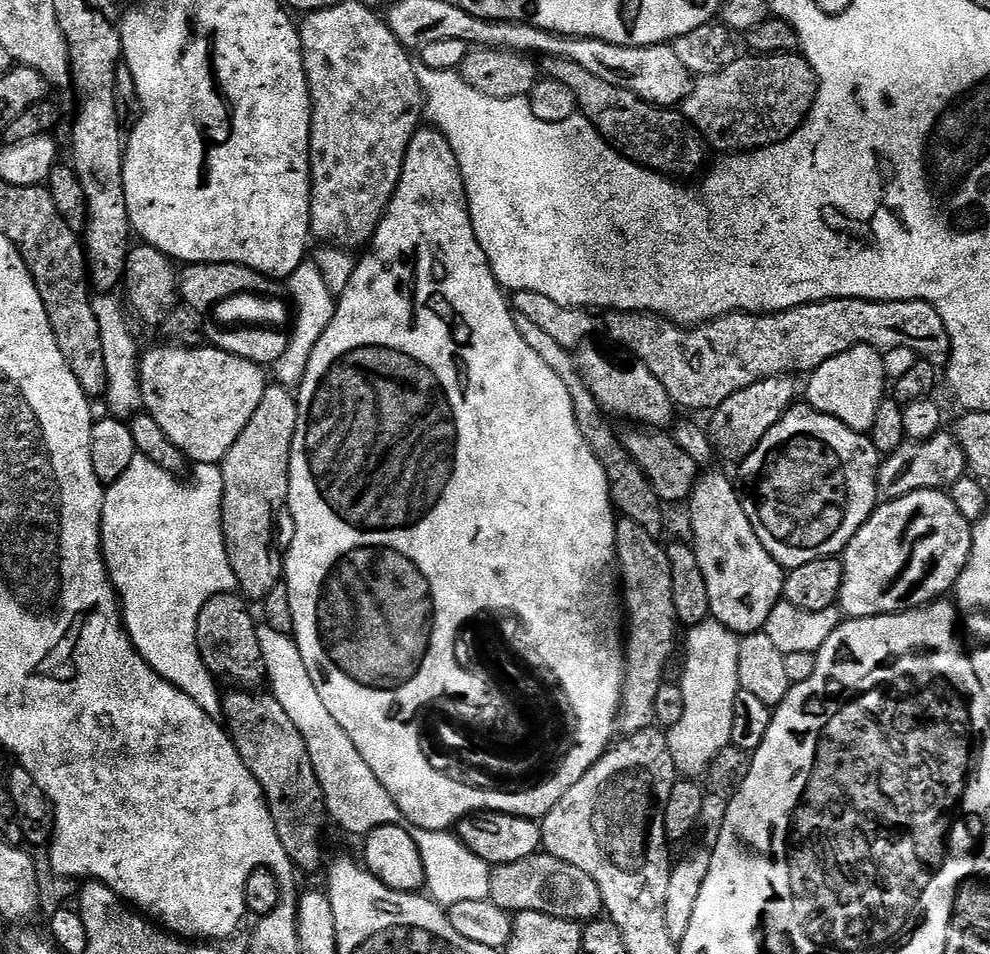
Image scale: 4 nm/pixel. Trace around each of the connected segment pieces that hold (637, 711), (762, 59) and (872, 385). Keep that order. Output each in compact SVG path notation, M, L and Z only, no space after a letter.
M621 519L616 525L616 559L622 581L622 600L626 605L626 667L624 669L624 700L620 704L619 731L624 734L641 732L656 724L655 698L661 684L665 683L664 667L672 652L672 639L676 636L678 621L674 610L674 594L670 582L670 562L665 545L651 536L633 520Z
M759 54L741 55L732 65L709 76L699 77L689 88L682 103L682 114L697 132L706 137L720 154L739 154L754 152L758 148L768 148L780 144L787 136L799 130L813 101L816 100L816 75L803 56L799 54L777 54L761 56Z
M859 344L818 366L807 377L807 407L818 410L830 418L838 418L850 430L871 433L874 426L874 414L878 414L878 406L886 399L884 384L884 357L877 349Z

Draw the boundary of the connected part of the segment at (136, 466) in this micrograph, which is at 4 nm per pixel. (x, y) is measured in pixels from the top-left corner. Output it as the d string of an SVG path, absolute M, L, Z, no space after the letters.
M137 454L126 474L122 474L118 482L107 485L100 523L100 546L108 577L116 590L124 630L136 653L163 680L192 698L208 716L216 718L222 712L222 692L200 657L196 638L198 614L202 614L202 606L206 606L210 598L235 593L237 586L224 541L224 475L220 464L198 464L194 471L192 480L180 480L184 478L162 470L162 466L154 466L150 458Z

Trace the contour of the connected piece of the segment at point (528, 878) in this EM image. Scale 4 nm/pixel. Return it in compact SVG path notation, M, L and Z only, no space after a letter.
M547 854L522 858L522 862L495 865L488 900L509 914L537 912L550 914L550 918L577 922L595 920L604 912L602 894L595 882L585 872L578 870L578 866Z

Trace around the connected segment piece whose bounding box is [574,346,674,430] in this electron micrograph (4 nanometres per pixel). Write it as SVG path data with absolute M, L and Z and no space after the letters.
M588 347L575 349L574 361L586 390L590 390L601 412L609 417L617 416L620 420L633 420L634 425L648 430L664 430L673 423L674 405L670 394L666 394L666 386L662 386L662 382L650 374L646 365L639 362L611 364L598 349Z

